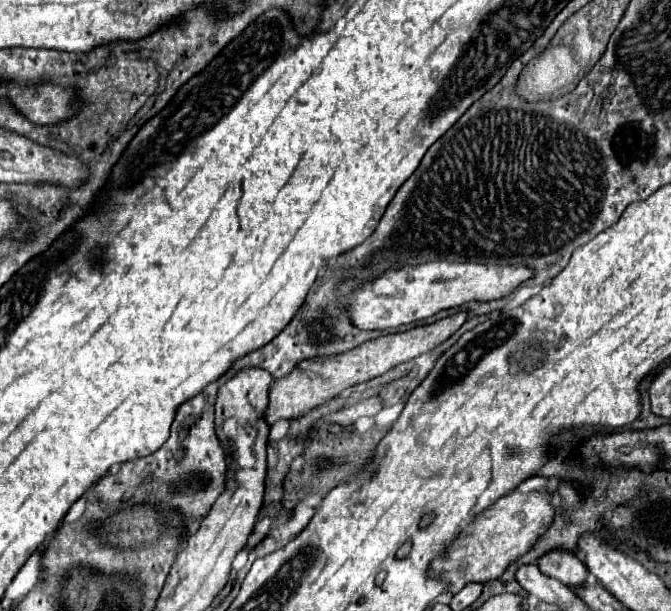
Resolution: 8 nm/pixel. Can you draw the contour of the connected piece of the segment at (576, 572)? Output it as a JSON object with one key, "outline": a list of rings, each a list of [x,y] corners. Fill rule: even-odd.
{"outline":[[[548,552],[542,560],[538,560],[540,570],[550,578],[560,578],[566,586],[580,586],[584,584],[588,570],[584,568],[578,556],[570,556],[568,552]]]}

